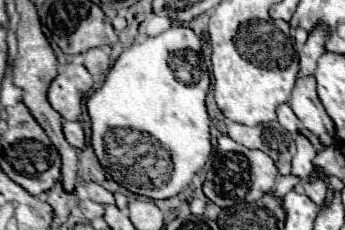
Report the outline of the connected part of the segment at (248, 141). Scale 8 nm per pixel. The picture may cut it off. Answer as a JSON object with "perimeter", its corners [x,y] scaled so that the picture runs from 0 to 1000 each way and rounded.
{"perimeter":[[[661,530],[655,583],[678,617],[713,643],[742,643],[742,652],[771,661],[794,696],[812,757],[841,757],[841,696],[858,643],[852,643],[852,609],[841,574],[829,574],[829,557],[817,557],[806,530],[748,539],[736,557],[701,548],[684,530]]]}

